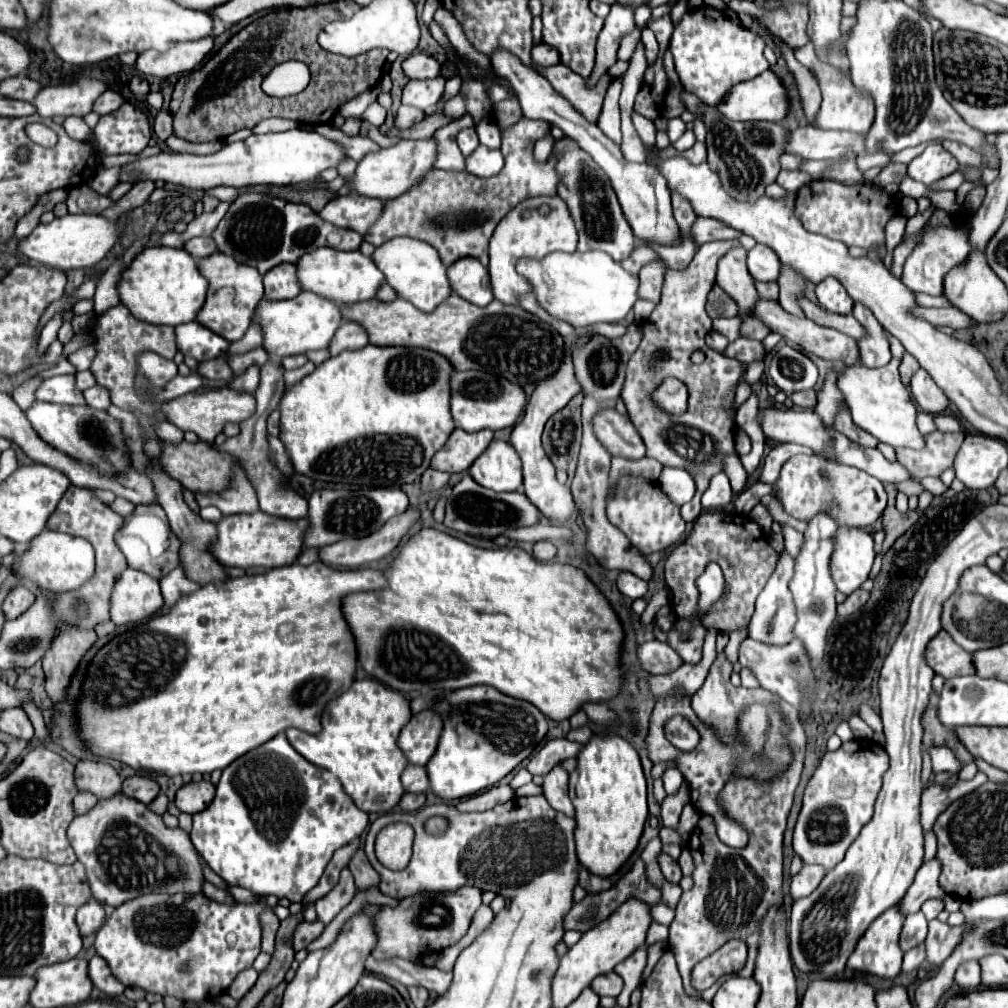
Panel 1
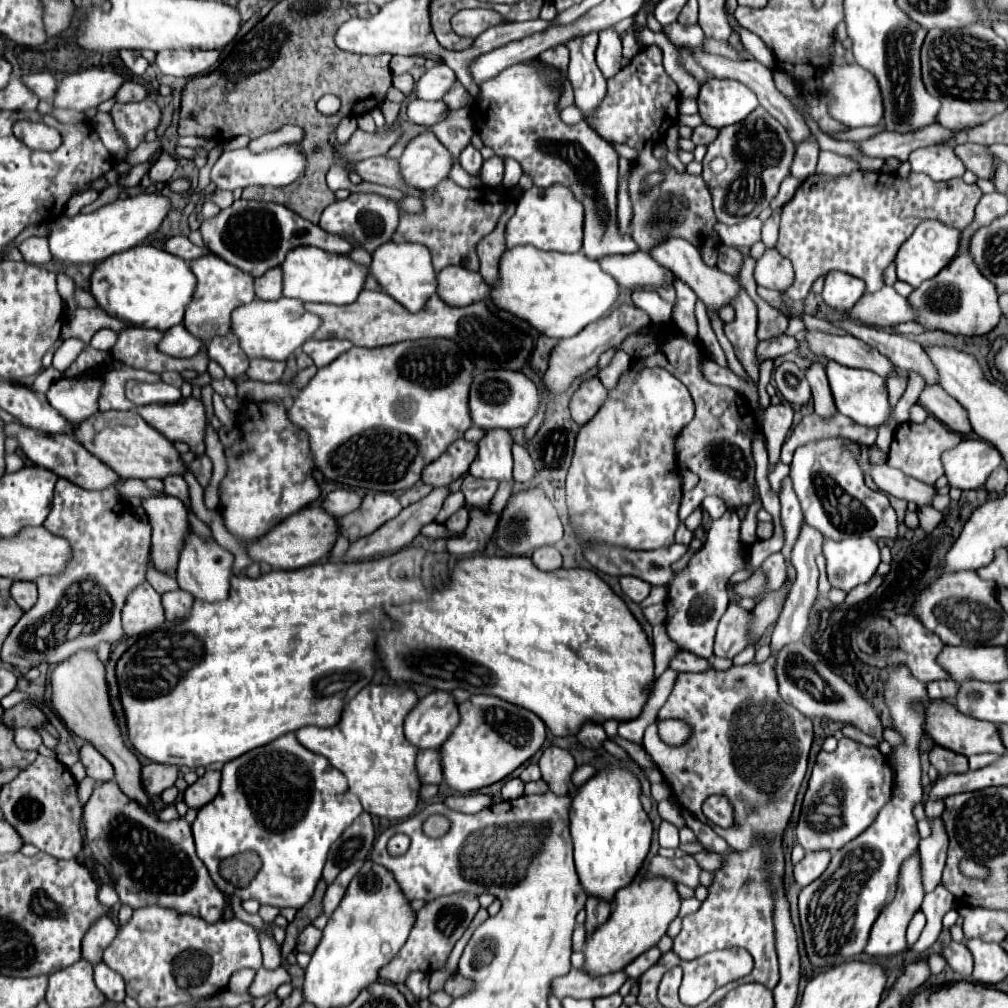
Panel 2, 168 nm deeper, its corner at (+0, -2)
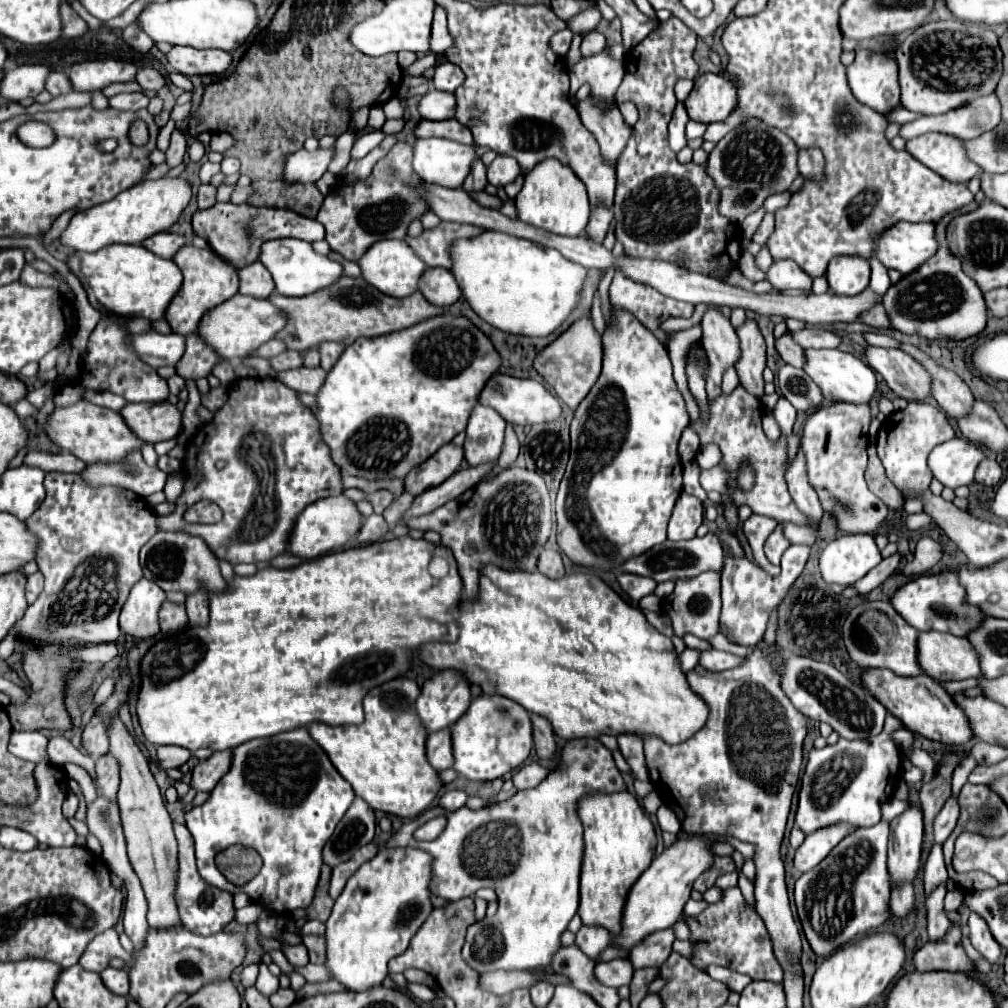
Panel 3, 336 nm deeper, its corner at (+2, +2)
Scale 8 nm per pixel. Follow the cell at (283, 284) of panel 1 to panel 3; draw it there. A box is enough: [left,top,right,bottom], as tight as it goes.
[238,261,274,299]

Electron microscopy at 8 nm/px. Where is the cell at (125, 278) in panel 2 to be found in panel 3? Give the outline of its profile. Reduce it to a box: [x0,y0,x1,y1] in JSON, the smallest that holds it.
[68,245,182,319]

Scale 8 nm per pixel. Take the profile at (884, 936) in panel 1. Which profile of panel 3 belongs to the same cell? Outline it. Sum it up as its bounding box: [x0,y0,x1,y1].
[888,807,924,883]

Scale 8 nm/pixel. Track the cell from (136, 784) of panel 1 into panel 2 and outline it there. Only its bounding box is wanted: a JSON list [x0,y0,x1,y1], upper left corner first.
[142,763,180,797]

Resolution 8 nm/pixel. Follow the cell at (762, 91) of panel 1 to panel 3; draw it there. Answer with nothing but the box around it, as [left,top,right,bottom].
[688,73,738,123]

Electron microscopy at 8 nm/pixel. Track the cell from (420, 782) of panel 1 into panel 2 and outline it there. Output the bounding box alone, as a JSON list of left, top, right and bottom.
[416,751,442,783]

